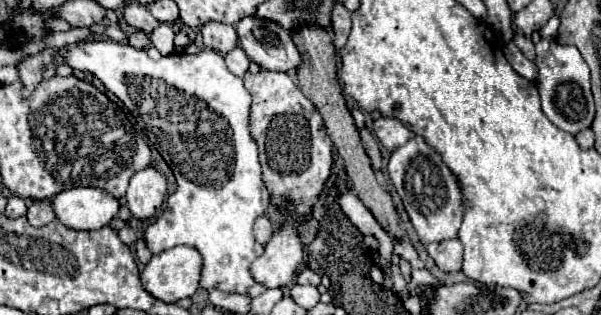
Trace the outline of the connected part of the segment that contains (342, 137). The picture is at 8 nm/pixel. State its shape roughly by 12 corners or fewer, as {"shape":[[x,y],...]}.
{"shape":[[317,24],[291,32],[303,54],[301,92],[323,116],[353,192],[395,238],[379,186],[341,94],[333,38]]}

